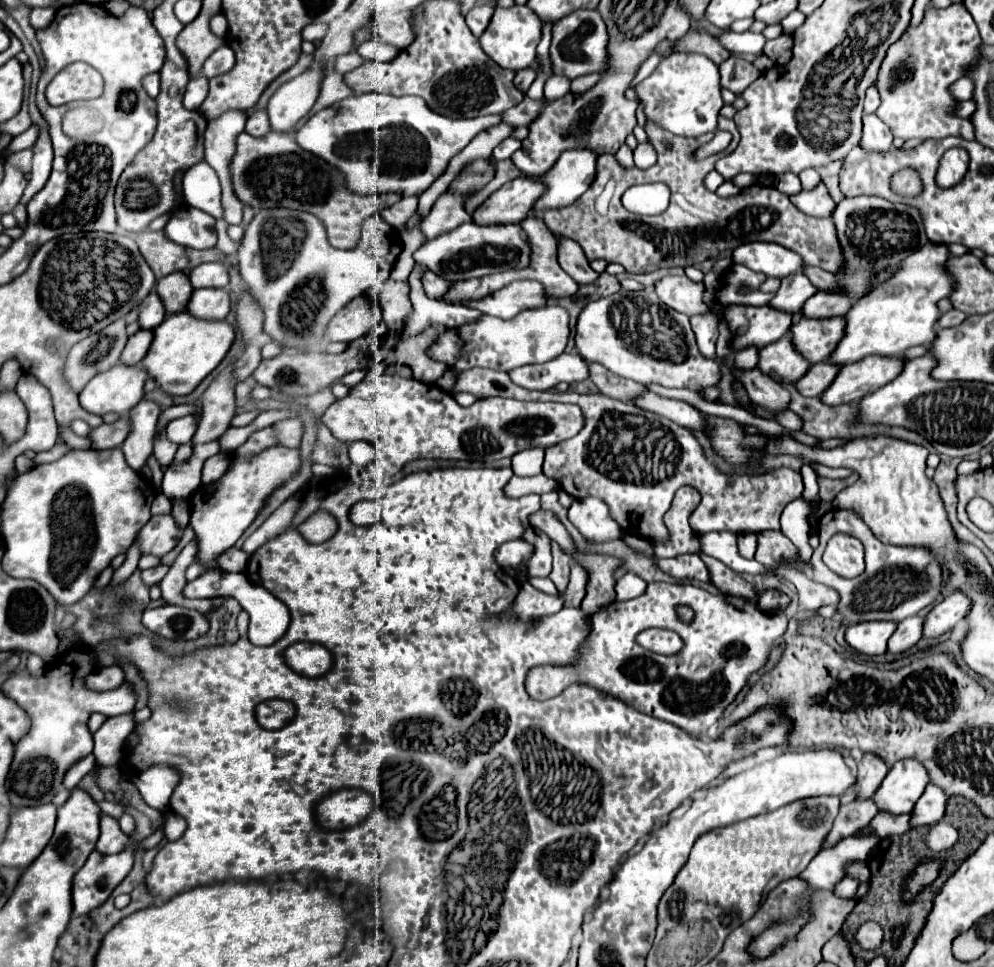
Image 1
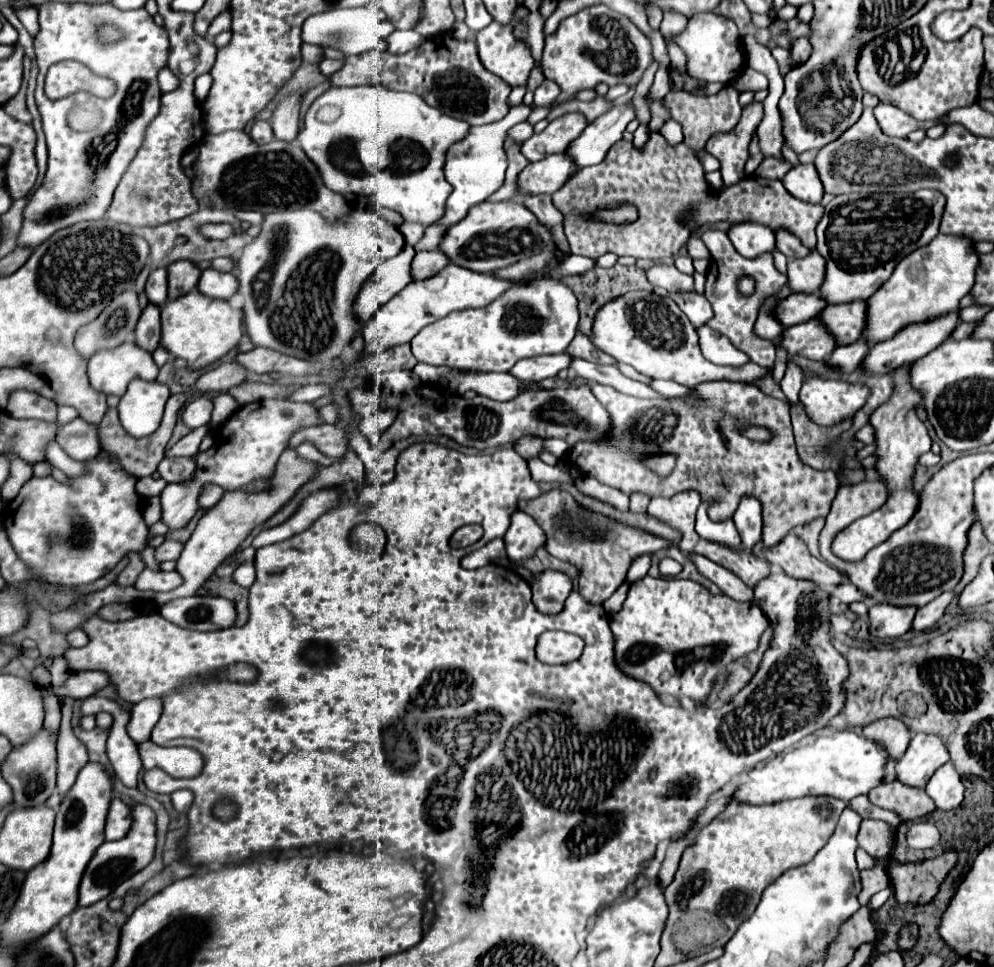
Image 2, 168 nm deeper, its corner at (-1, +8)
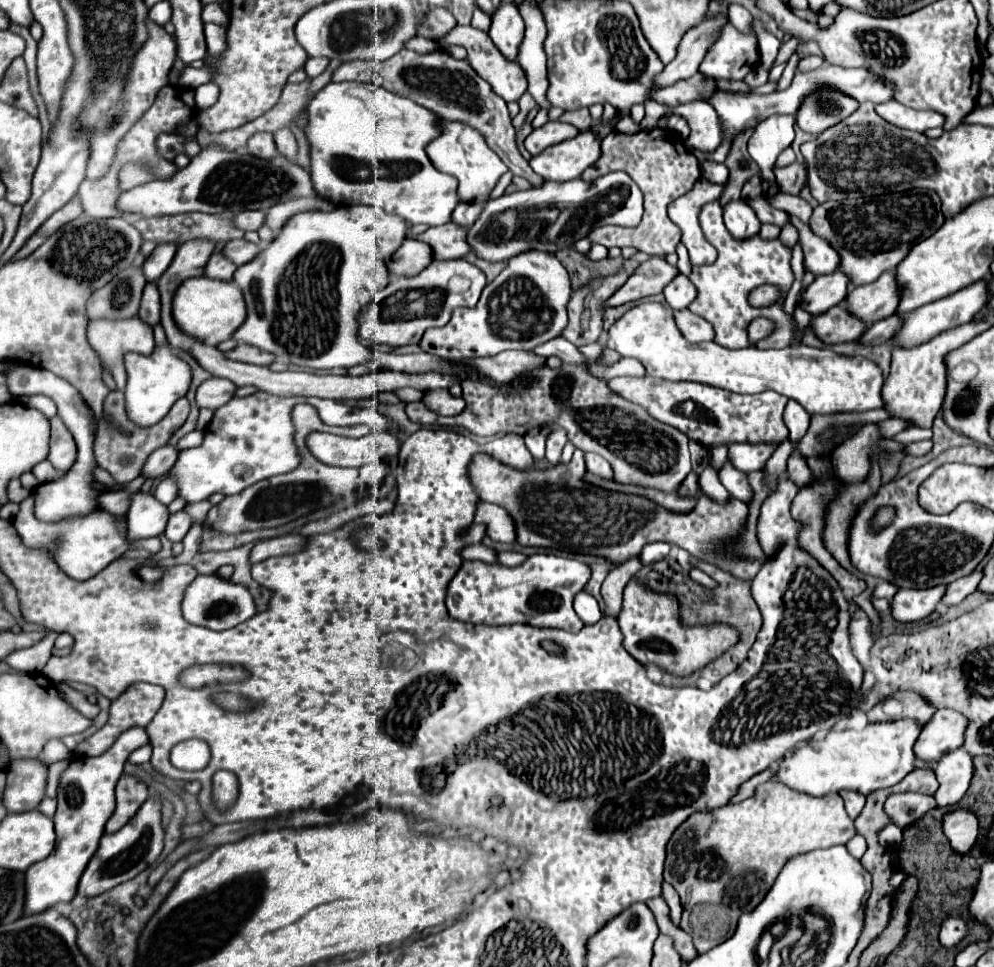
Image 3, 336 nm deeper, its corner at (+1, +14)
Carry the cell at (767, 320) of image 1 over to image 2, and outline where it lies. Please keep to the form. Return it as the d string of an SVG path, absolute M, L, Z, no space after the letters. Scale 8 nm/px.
M791 294L775 304L773 316L781 326L795 326L815 318L825 306L827 304L817 294Z

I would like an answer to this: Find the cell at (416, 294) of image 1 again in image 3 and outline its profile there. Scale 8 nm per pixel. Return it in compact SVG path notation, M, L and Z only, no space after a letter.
M461 202L453 212L453 222L461 224L461 226L469 226L479 218L481 210L483 210L483 204L477 204L477 202L475 204L465 204L465 202Z

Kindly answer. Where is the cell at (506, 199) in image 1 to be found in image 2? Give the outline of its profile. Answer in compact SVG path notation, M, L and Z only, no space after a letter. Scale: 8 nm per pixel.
M553 154L541 162L529 164L517 176L517 196L527 194L553 194L575 172L575 166L567 154Z

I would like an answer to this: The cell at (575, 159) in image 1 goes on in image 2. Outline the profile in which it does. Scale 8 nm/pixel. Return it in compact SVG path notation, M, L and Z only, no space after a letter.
M615 106L607 114L593 120L583 134L569 144L567 154L575 160L575 168L587 168L603 162L607 150L621 138L625 126L635 118L631 106Z

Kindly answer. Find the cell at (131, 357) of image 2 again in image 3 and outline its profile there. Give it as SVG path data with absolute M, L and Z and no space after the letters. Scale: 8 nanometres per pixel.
M139 316L125 318L125 322L109 322L109 320L89 322L87 338L93 350L97 350L103 366L107 366L113 372L117 390L123 390L127 380L123 356L127 352L151 354L151 350L155 348L153 328L145 326L145 322L141 322Z

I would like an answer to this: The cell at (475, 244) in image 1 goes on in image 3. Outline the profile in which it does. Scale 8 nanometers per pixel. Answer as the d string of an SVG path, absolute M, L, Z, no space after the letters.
M609 172L593 182L585 182L581 178L569 180L569 182L543 182L537 188L525 190L525 192L513 192L505 194L497 200L487 202L483 214L469 230L469 244L473 252L477 252L481 258L499 262L513 258L515 254L523 250L545 250L545 252L557 252L565 246L573 246L577 240L585 238L589 230L595 230L599 226L617 224L617 226L637 226L643 216L643 194L639 186L629 178L625 172Z

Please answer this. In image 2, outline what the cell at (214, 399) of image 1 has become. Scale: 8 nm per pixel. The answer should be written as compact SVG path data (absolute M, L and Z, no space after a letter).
M203 424L195 430L191 430L187 436L183 436L165 456L191 456L191 454L197 454L199 452L199 444L203 442L203 438L207 436L209 432L209 426L211 424Z

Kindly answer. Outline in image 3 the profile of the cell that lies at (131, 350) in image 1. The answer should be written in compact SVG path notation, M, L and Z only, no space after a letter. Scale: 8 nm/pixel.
M147 282L145 290L143 290L143 300L141 300L141 308L139 308L139 318L143 322L147 322L149 326L159 324L159 310L161 310L161 302L159 302L159 290L155 282Z

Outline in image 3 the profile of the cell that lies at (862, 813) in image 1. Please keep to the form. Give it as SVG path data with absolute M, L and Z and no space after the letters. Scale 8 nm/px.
M905 792L905 794L891 794L885 802L885 812L897 826L909 826L915 820L921 820L935 806L937 806L935 798L929 794Z

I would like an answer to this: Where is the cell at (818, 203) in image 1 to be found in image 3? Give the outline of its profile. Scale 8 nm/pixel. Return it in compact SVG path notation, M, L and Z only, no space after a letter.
M793 162L785 168L773 168L773 174L775 174L775 182L777 186L781 188L781 192L787 192L787 194L799 194L799 190L803 188L803 182L805 182L805 164L799 164L799 162Z

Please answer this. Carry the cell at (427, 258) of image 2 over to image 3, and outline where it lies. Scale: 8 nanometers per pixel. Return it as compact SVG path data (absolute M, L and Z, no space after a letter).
M449 222L445 226L429 228L425 234L417 236L419 240L427 242L433 248L435 258L449 260L449 258L463 258L469 254L469 242L465 242L469 232L469 226L459 226L455 222Z

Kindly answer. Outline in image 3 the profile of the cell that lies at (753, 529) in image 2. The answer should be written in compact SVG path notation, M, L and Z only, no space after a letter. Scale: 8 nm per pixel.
M727 462L721 470L719 470L719 480L721 484L727 488L729 494L733 494L735 498L749 502L751 500L751 488L747 484L747 476L745 472L739 472L731 462Z

